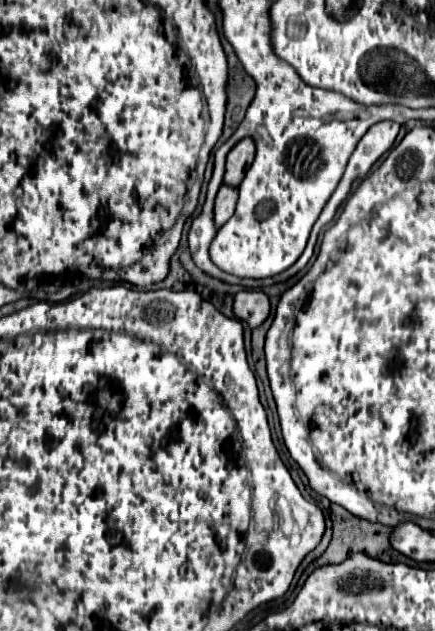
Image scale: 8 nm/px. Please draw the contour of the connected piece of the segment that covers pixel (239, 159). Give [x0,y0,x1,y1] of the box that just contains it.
[223,138,255,186]

